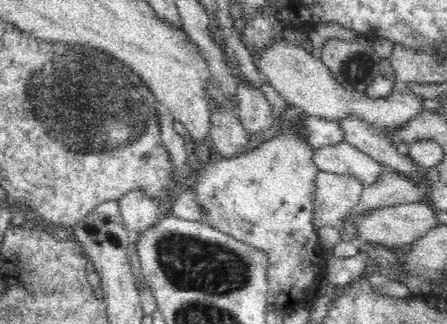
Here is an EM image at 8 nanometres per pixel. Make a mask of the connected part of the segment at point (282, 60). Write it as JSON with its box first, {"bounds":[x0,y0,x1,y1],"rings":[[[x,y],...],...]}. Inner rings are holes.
{"bounds":[251,34,423,134],"rings":[[[283,34],[270,47],[262,51],[256,49],[251,55],[266,81],[281,94],[288,105],[304,111],[306,116],[335,122],[344,118],[363,119],[386,134],[388,131],[398,131],[408,121],[418,118],[423,113],[423,98],[405,87],[399,87],[388,97],[380,99],[372,99],[365,93],[342,87],[321,58],[312,56],[302,46],[288,42]]]}

